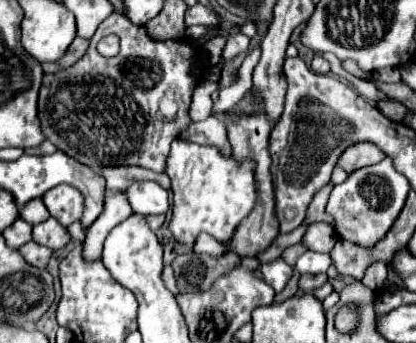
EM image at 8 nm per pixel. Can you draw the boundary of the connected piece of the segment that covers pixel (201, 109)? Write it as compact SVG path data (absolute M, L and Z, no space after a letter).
M201 81L194 96L192 96L192 104L188 108L188 116L192 118L192 122L202 122L204 118L210 116L210 108L212 108L212 98L210 94L218 90L218 82Z

